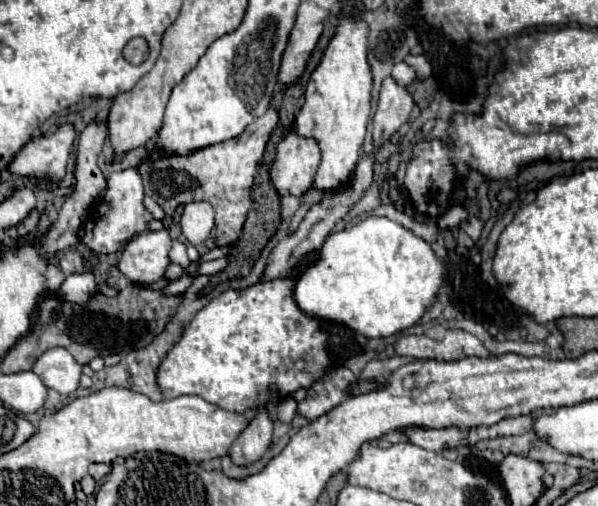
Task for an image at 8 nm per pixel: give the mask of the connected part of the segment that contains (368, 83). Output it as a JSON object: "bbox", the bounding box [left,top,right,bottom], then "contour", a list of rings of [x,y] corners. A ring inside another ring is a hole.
{"bbox":[296,17,372,193],"contour":[[[360,17],[338,21],[334,39],[326,47],[320,65],[310,75],[306,85],[306,101],[296,117],[296,133],[306,139],[316,139],[322,153],[312,183],[312,189],[320,193],[326,193],[326,189],[338,189],[342,181],[350,181],[362,155],[372,99],[372,73],[366,61],[366,33],[368,27],[360,21]]]}

